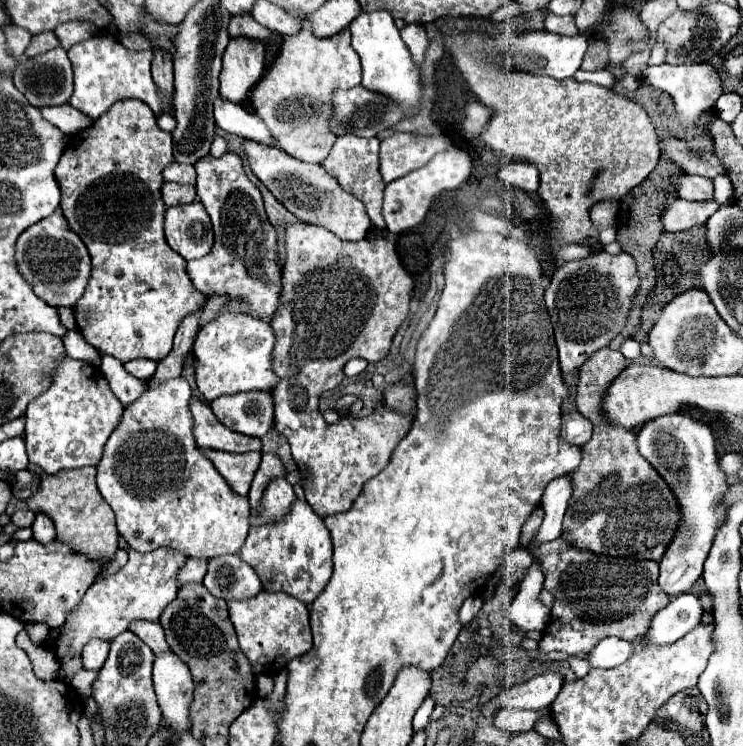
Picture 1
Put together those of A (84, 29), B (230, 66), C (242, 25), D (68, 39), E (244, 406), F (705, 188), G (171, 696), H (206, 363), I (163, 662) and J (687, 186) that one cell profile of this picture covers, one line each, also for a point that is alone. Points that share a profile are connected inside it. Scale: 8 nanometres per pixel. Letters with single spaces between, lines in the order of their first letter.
A D
B
C
E
F J
G I
H

